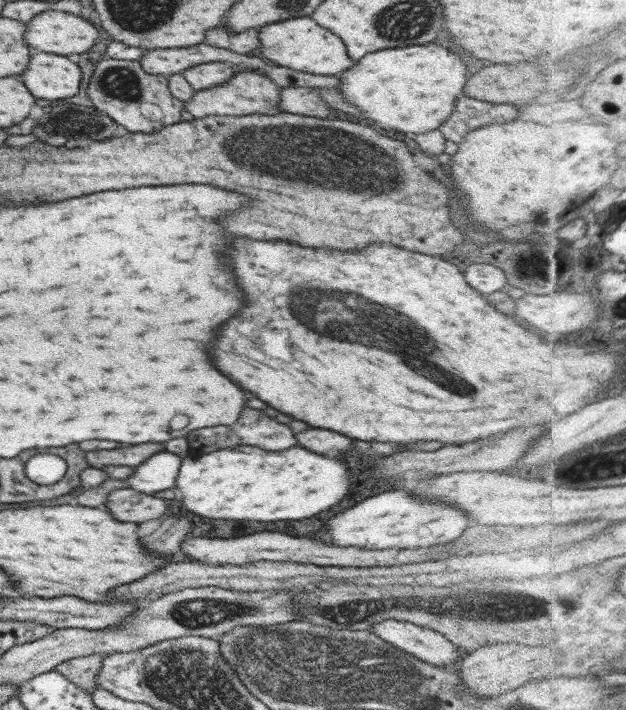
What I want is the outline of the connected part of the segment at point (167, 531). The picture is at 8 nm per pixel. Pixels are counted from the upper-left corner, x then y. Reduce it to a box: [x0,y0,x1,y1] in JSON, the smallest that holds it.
[141,516,191,554]

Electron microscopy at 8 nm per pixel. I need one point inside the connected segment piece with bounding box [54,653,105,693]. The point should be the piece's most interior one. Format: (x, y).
(81, 671)

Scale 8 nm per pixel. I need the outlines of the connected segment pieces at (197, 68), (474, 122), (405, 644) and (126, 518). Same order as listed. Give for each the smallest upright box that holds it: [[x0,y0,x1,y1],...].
[[180,62,234,91],[436,94,517,143],[369,620,459,667],[99,488,167,524]]

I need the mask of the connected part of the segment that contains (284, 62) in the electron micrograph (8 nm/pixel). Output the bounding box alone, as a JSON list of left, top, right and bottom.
[259,16,355,76]

